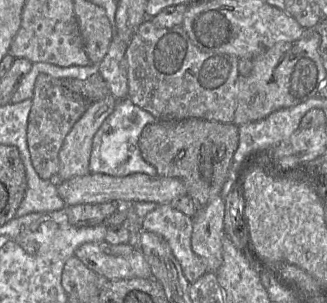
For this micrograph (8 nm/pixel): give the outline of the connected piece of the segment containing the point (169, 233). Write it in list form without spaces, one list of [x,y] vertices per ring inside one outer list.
[[[163,204],[157,206],[144,217],[142,228],[161,236],[168,243],[190,284],[207,273],[204,261],[192,251],[192,218],[169,204]]]

